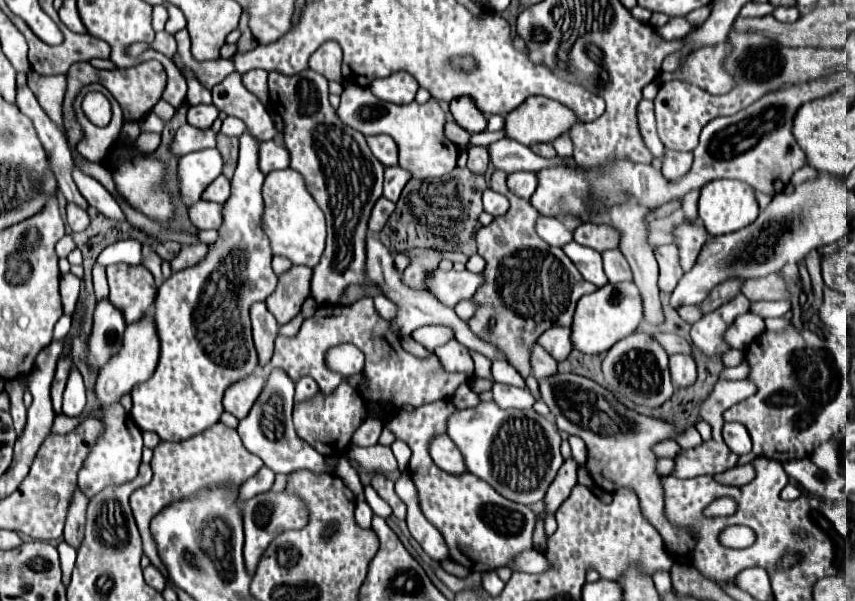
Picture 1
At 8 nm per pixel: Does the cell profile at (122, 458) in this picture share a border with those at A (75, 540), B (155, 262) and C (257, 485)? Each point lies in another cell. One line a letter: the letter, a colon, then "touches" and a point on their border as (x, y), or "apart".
A: touches (84, 494)
B: apart
C: apart

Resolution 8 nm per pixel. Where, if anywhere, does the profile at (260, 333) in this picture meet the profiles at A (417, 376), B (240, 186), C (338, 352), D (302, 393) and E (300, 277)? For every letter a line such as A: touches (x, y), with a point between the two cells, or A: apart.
A: touches (273, 351)
B: touches (251, 332)
C: apart
D: apart
E: touches (271, 313)

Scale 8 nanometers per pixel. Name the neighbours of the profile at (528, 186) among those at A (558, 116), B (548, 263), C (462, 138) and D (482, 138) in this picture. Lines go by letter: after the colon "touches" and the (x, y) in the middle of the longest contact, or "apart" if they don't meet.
A: apart
B: touches (513, 192)
C: apart
D: apart

